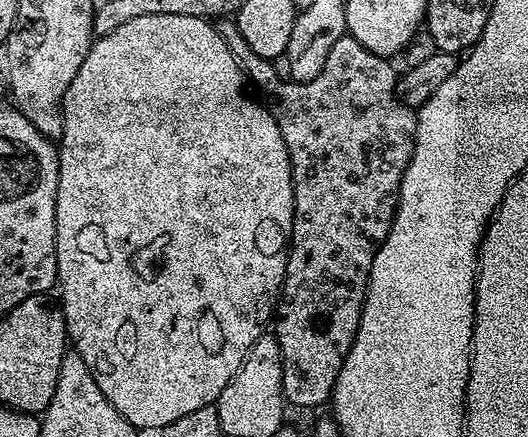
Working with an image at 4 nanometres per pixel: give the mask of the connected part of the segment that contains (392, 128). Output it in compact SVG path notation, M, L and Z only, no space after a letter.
M224 19L219 22L218 28L222 39L230 47L230 51L236 57L236 62L240 65L240 72L244 74L249 82L252 81L265 93L266 96L272 97L266 101L267 108L276 111L281 105L284 110L275 114L278 127L282 131L282 139L288 148L288 157L292 160L292 186L294 187L294 219L292 220L292 235L290 238L290 248L288 251L288 262L284 272L284 285L280 289L278 304L274 314L274 336L276 342L280 345L280 361L284 365L284 378L282 387L284 388L284 399L289 406L292 405L320 405L329 400L336 386L338 371L347 362L348 352L354 343L354 335L360 326L360 316L364 310L364 296L368 293L368 276L374 263L374 255L380 250L381 243L386 239L390 231L392 221L396 217L396 205L400 201L400 184L404 178L406 167L412 158L412 152L416 146L416 114L417 110L411 109L400 100L398 92L398 69L389 58L380 57L374 51L362 47L358 39L350 35L342 36L334 47L330 50L329 58L326 59L324 70L317 78L304 84L296 84L291 79L279 81L276 78L276 69L269 58L262 55L254 55L250 51L250 43L242 39L238 31L235 20Z

